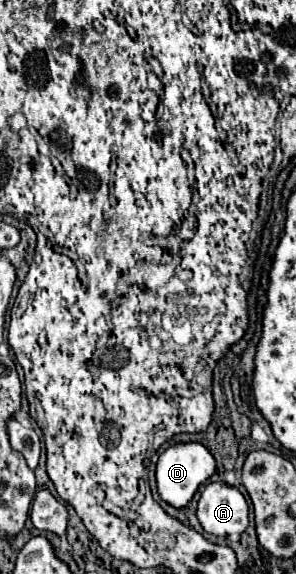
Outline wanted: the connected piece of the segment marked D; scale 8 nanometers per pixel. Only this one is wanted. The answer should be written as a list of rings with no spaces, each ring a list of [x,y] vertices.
[[[175,444],[171,448],[167,448],[159,462],[157,462],[157,490],[163,502],[171,504],[173,508],[185,508],[189,504],[189,500],[193,498],[193,494],[197,492],[197,488],[207,482],[211,478],[211,474],[215,472],[215,458],[211,456],[211,452],[197,444]]]

